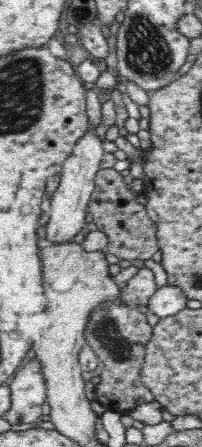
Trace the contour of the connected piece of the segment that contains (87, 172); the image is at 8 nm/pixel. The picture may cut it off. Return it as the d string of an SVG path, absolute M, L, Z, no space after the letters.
M90 124L86 134L78 140L73 148L73 153L64 161L60 172L59 185L52 193L51 215L46 228L46 240L50 245L60 246L64 243L73 242L73 237L80 231L86 231L86 211L95 189L95 176L100 170L100 162L104 156L102 141L96 135L96 126Z

